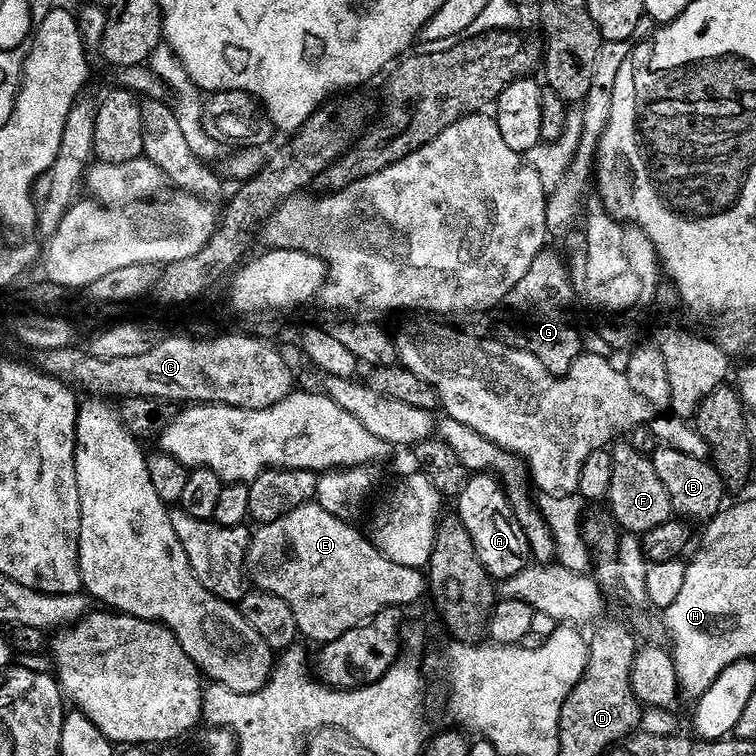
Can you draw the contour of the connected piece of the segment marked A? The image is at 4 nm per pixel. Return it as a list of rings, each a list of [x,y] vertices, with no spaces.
[[[472,474],[465,479],[464,487],[460,489],[460,495],[455,497],[454,511],[460,516],[462,524],[470,534],[470,542],[473,543],[474,554],[478,562],[485,568],[487,575],[497,581],[502,581],[508,576],[516,575],[526,565],[530,556],[528,539],[524,536],[524,528],[518,522],[516,511],[508,500],[505,485],[497,477],[491,474]]]

